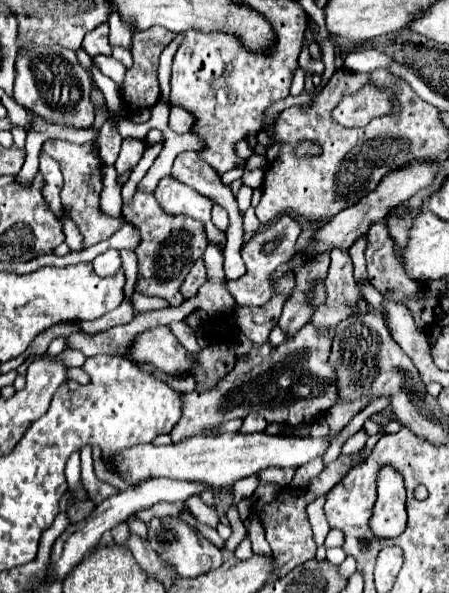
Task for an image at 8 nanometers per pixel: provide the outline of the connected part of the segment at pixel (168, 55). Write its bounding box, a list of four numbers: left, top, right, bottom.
[159,32,185,92]

